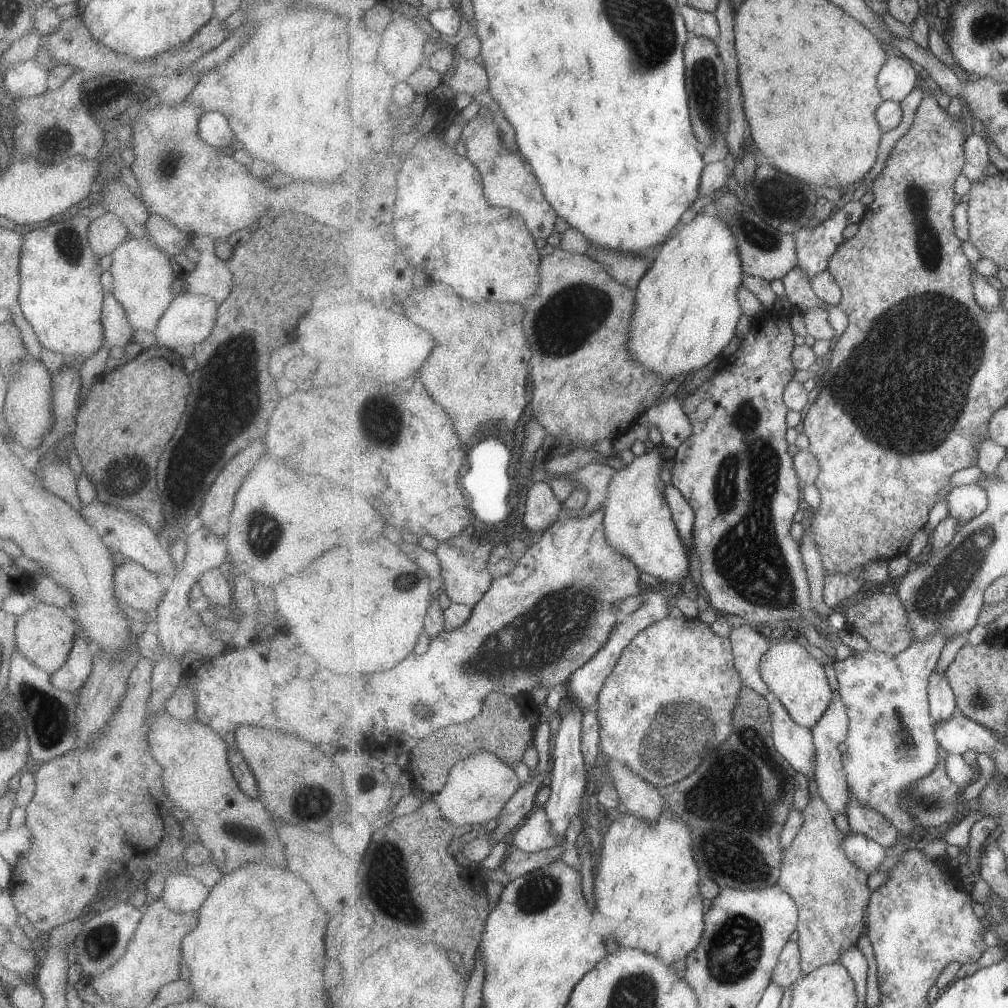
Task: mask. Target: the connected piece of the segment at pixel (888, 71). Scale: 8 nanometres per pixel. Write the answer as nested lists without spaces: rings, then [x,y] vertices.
[[[889,57],[878,76],[885,101],[905,100],[920,82],[915,66],[905,58]]]

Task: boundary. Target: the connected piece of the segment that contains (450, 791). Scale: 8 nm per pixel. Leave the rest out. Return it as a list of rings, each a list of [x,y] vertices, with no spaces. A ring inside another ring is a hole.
[[[480,750],[466,759],[460,760],[448,774],[448,781],[433,800],[442,808],[442,816],[460,829],[468,829],[471,824],[483,824],[499,818],[507,803],[522,787],[521,779],[514,769],[495,753]]]

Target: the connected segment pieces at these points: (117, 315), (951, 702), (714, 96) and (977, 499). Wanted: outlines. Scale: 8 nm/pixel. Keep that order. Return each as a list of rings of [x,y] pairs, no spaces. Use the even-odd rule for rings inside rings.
[[[112,294],[102,296],[102,311],[100,312],[103,346],[115,348],[125,347],[132,338],[133,330],[127,322],[123,307],[113,298]]]
[[[934,670],[928,684],[930,714],[935,722],[946,721],[957,714],[956,696],[946,672]]]
[[[691,35],[684,48],[687,67],[687,84],[692,110],[692,123],[697,138],[701,144],[706,164],[715,161],[727,161],[729,144],[727,144],[727,132],[729,132],[729,90],[727,90],[727,74],[725,74],[725,62],[719,54],[717,42],[707,37]]]
[[[977,484],[961,485],[950,491],[947,502],[947,514],[963,525],[987,510],[988,492]]]

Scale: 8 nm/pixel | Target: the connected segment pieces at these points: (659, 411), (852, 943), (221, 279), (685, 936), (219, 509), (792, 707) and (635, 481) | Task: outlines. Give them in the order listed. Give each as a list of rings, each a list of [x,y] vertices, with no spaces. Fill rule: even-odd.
[[[678,388],[671,396],[660,403],[657,407],[651,407],[641,418],[638,423],[644,426],[656,426],[663,436],[665,447],[670,450],[677,450],[692,434],[693,425],[684,406],[677,396],[682,396]]]
[[[810,787],[809,804],[804,808],[803,814],[805,822],[795,837],[793,844],[784,854],[782,864],[782,875],[778,885],[787,894],[796,899],[800,906],[800,917],[798,918],[798,943],[802,952],[802,974],[808,975],[814,970],[821,968],[823,965],[830,965],[840,962],[842,952],[850,948],[858,948],[858,940],[864,929],[865,909],[870,904],[870,898],[873,891],[869,888],[867,874],[862,868],[859,868],[848,857],[844,849],[844,838],[846,834],[839,830],[835,814],[830,810],[829,805],[817,794],[813,794],[815,788]]]
[[[195,236],[193,239],[193,248],[199,252],[194,269],[184,275],[186,292],[194,295],[210,296],[218,305],[222,303],[230,293],[234,285],[234,278],[227,268],[226,261],[217,258],[213,254],[214,240],[209,236]]]
[[[665,810],[654,823],[643,817],[623,811],[623,815],[615,820],[605,834],[599,854],[597,878],[597,898],[601,910],[613,910],[611,914],[619,916],[617,936],[623,946],[635,946],[653,954],[658,954],[662,961],[672,964],[687,958],[688,954],[700,944],[704,936],[705,897],[701,892],[701,870],[697,866],[693,854],[693,836],[691,826],[683,822],[677,814]]]
[[[253,440],[247,448],[237,452],[233,460],[221,470],[209,490],[205,493],[197,523],[216,535],[225,535],[228,531],[228,516],[232,510],[233,498],[241,486],[241,478],[253,468],[255,460],[263,454],[261,440]]]
[[[773,639],[772,647],[763,656],[760,667],[772,697],[778,698],[800,725],[812,729],[824,717],[832,704],[834,692],[827,680],[823,661],[809,654],[805,646],[796,641]]]
[[[656,445],[631,464],[619,465],[603,506],[606,508],[604,524],[608,541],[614,549],[629,557],[643,573],[678,587],[689,576],[692,564],[689,564],[686,544],[666,497],[666,487],[661,478],[661,464],[665,459],[659,450],[661,448]]]

